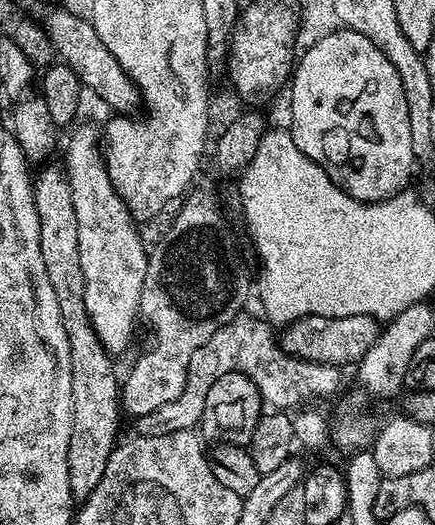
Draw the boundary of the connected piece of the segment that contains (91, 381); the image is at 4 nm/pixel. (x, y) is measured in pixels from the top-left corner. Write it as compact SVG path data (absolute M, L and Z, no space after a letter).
M45 169L36 174L33 181L33 201L37 205L37 214L41 223L41 250L43 267L47 267L47 279L51 279L51 289L59 299L59 311L63 315L63 327L67 331L67 343L71 347L71 381L73 383L73 426L71 443L67 451L67 471L69 487L73 501L84 503L99 487L107 471L109 457L118 444L117 420L123 417L123 406L119 400L119 373L113 370L114 358L103 347L97 332L93 330L91 319L87 315L87 303L83 299L83 267L79 263L79 223L75 223L75 203L68 176L57 169Z

